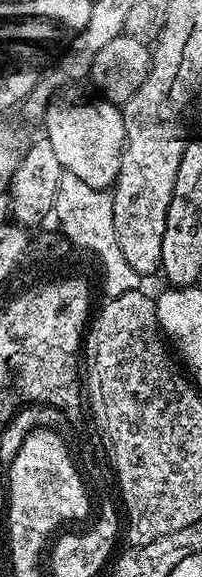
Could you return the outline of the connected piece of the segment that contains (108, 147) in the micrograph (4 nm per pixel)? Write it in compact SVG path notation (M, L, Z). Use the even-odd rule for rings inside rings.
M79 98L76 102L52 101L47 107L45 123L47 130L45 136L50 144L53 144L58 163L64 171L73 173L78 179L85 181L91 188L110 191L115 185L117 176L121 172L121 152L123 151L123 141L125 140L125 124L122 109L116 103L106 100L99 102L86 102Z

